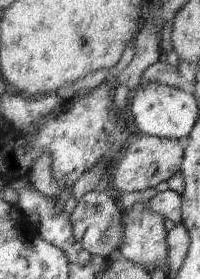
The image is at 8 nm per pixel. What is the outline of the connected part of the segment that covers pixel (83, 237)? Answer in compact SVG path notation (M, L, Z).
M95 189L86 193L76 204L69 217L73 227L75 240L90 254L103 257L106 262L119 256L125 244L124 215L120 207L110 197L108 190L100 192Z

